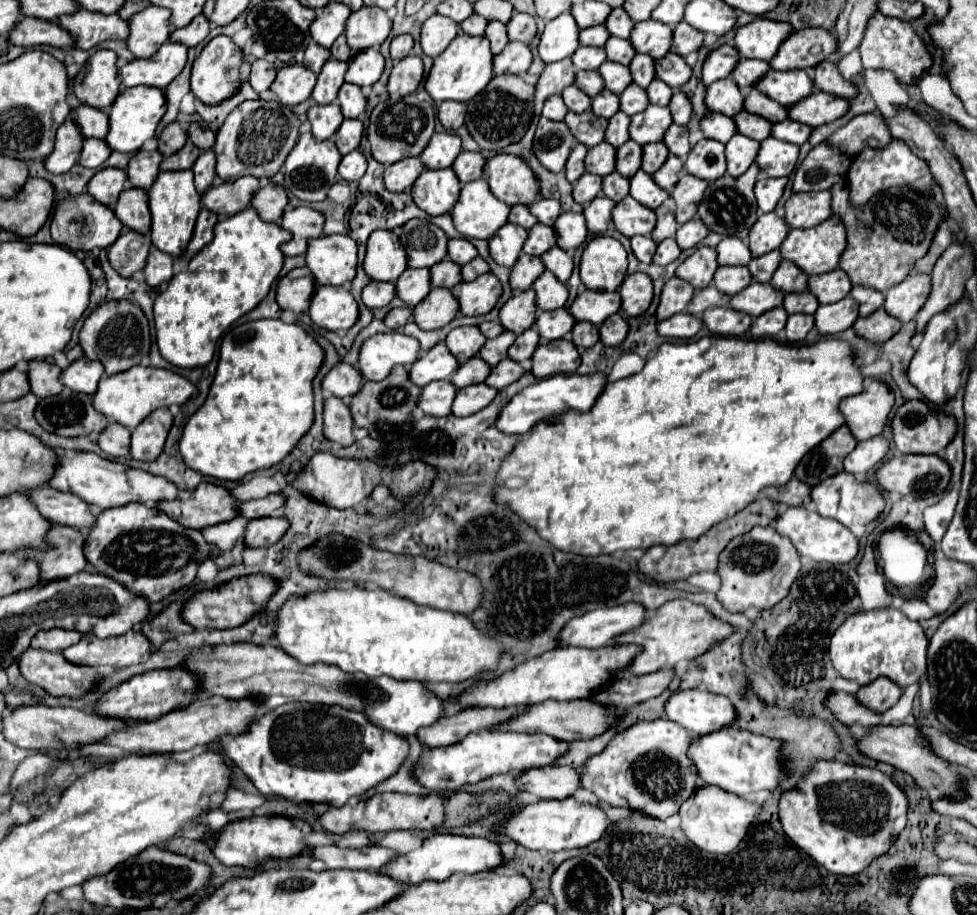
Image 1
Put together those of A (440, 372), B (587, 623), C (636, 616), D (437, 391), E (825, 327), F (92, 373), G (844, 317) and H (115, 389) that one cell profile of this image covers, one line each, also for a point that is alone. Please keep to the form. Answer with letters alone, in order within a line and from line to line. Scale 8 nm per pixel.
A
B C
D
E G
F
H

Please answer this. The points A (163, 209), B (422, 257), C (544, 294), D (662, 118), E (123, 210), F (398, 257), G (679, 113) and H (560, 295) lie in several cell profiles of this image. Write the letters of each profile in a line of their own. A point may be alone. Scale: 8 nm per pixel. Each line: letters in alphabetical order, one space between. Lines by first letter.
A
B
C H
D
E
F
G

